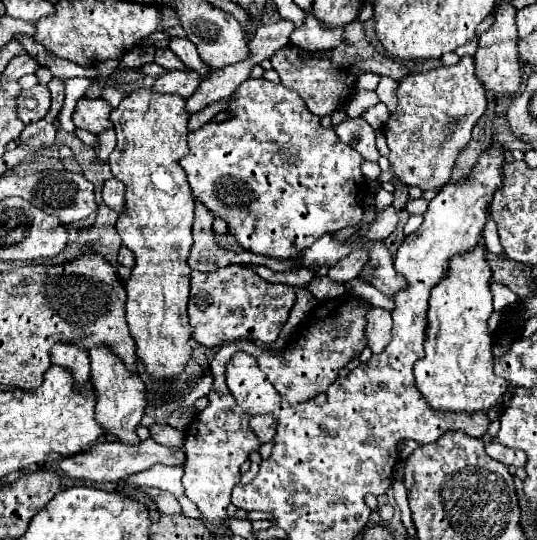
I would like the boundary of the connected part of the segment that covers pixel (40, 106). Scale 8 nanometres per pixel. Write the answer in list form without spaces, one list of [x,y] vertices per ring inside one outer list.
[[[36,85],[30,91],[22,91],[18,103],[20,103],[20,119],[30,125],[34,121],[40,121],[50,109],[50,91],[46,85]]]

